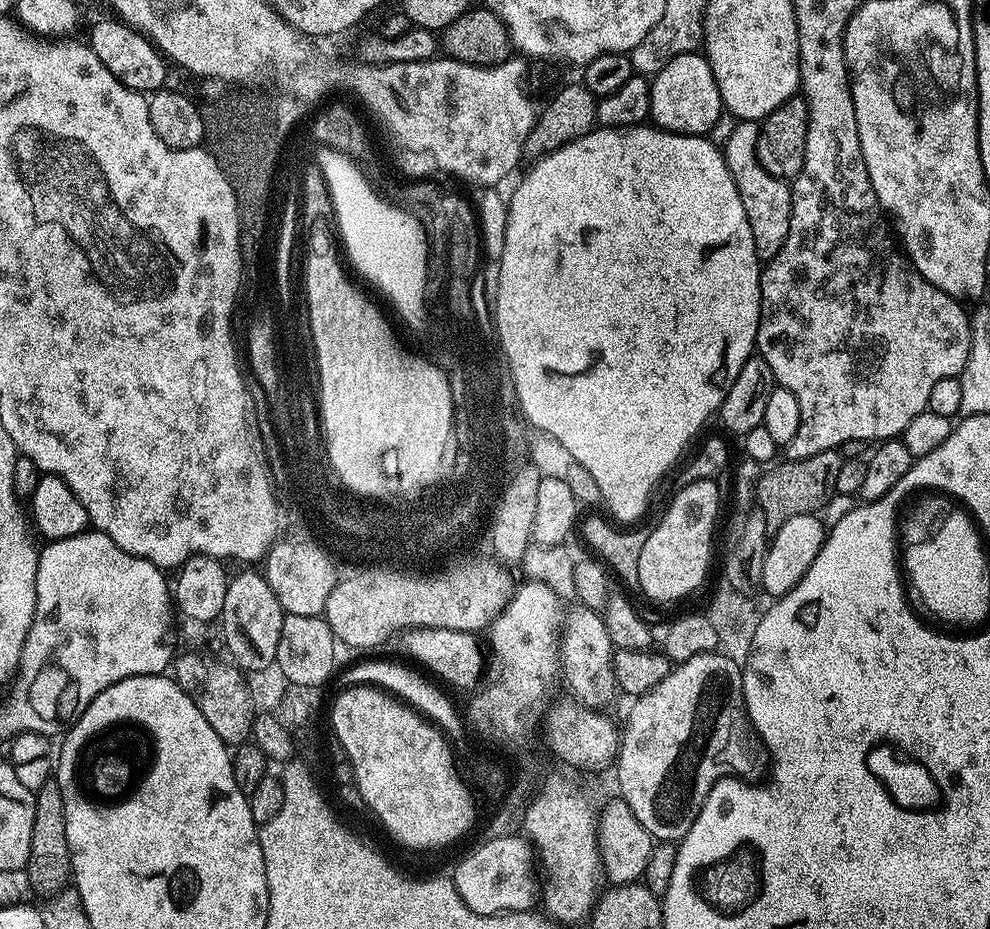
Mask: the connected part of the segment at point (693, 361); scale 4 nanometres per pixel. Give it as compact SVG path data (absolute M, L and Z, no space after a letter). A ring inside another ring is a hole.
M651 123L632 124L628 128L606 128L603 126L593 127L592 131L568 144L561 145L552 151L543 153L532 164L532 169L521 178L512 192L512 197L507 197L508 217L506 218L506 234L502 254L498 257L500 273L496 276L496 288L494 284L494 335L499 343L500 349L505 352L506 362L509 363L510 374L513 376L513 386L517 392L519 410L524 418L544 418L544 433L549 441L561 444L568 456L578 458L586 470L598 482L600 499L603 507L608 507L613 521L624 526L632 526L640 519L648 508L648 499L656 488L656 483L671 470L672 467L681 463L680 455L688 448L688 443L700 432L700 427L708 419L715 417L720 410L720 404L726 398L730 386L734 386L734 378L738 378L738 370L753 355L756 346L756 335L760 325L760 274L762 261L754 250L754 234L750 234L750 222L746 218L746 210L742 210L742 198L738 194L738 186L734 186L734 178L730 178L730 170L724 161L723 151L711 143L704 136L683 136L680 132L667 132L664 128L657 128Z

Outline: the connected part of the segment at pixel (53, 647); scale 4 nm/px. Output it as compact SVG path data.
M85 530L70 538L45 543L39 549L39 553L40 561L36 575L36 613L30 634L26 638L26 646L22 648L22 662L18 675L11 685L13 688L12 697L8 700L8 720L16 727L16 730L42 732L45 736L52 738L55 737L55 732L63 733L66 726L75 722L86 710L86 706L90 706L90 702L94 702L94 698L102 694L102 690L114 686L119 680L125 680L131 676L159 676L167 673L177 655L178 647L176 648L176 636L172 633L174 600L170 595L169 581L167 584L164 581L165 573L146 558L138 558L129 552L123 552L109 536L95 530Z

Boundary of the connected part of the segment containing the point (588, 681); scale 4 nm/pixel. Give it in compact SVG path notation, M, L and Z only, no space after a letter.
M583 606L577 609L577 612L570 612L566 618L562 636L562 672L565 677L568 675L568 684L583 707L604 710L607 704L614 703L616 696L618 697L612 665L614 645L601 613L592 612Z

